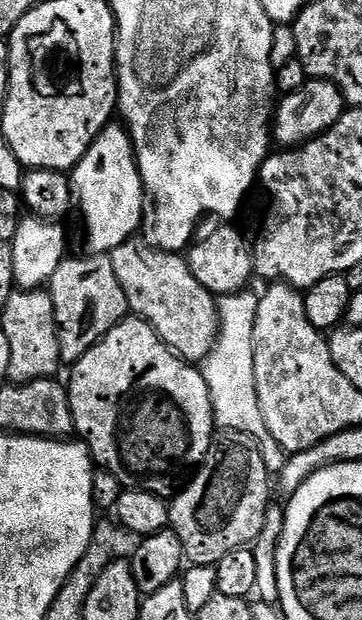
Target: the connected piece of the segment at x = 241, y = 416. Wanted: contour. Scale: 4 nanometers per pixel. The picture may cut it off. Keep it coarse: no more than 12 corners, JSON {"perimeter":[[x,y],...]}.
{"perimeter":[[252,291],[220,297],[220,334],[202,372],[220,429],[250,435],[269,474],[284,448],[254,383]]}

